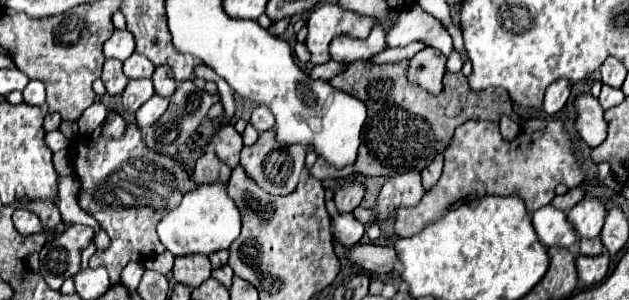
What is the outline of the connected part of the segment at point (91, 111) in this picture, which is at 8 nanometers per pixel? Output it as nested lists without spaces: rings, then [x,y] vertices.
[[[101,103],[92,104],[85,112],[83,112],[81,118],[77,124],[79,132],[82,135],[90,136],[93,131],[104,121],[107,115],[107,107]]]

